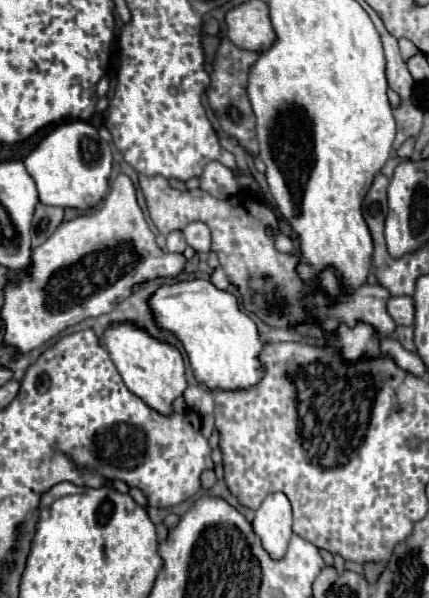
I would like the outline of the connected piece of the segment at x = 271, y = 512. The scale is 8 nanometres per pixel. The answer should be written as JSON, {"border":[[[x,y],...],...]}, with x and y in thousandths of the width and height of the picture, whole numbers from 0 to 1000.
{"border":[[[657,823],[625,826],[606,843],[606,849],[597,853],[587,880],[592,890],[606,896],[615,920],[634,933],[657,933],[667,926],[667,913],[681,896],[676,836]]]}

